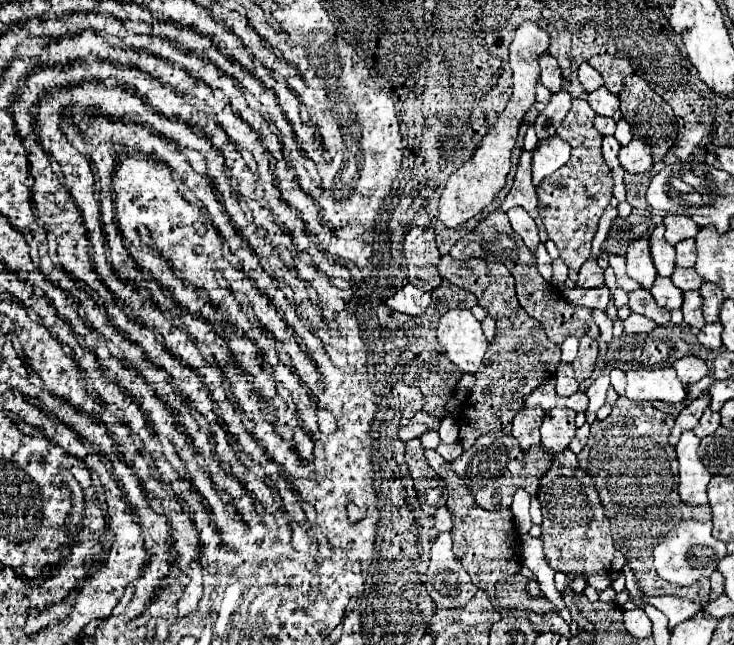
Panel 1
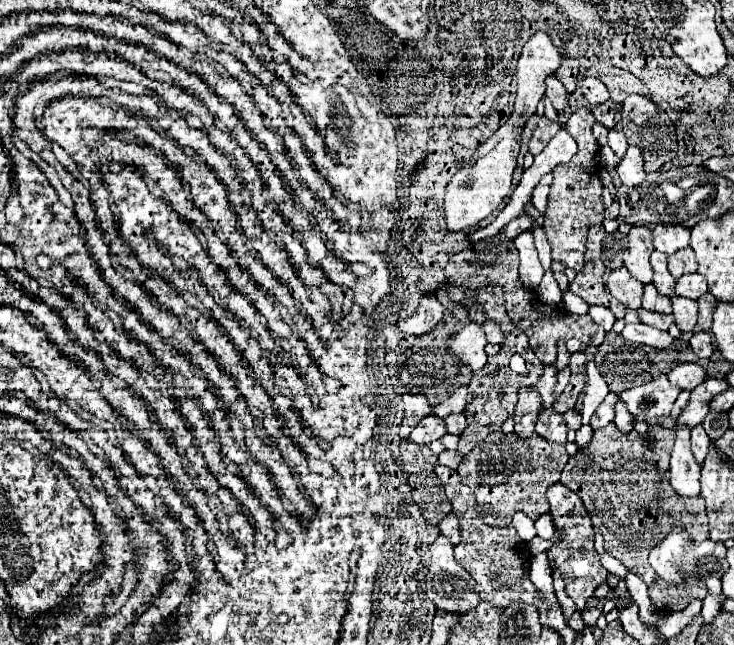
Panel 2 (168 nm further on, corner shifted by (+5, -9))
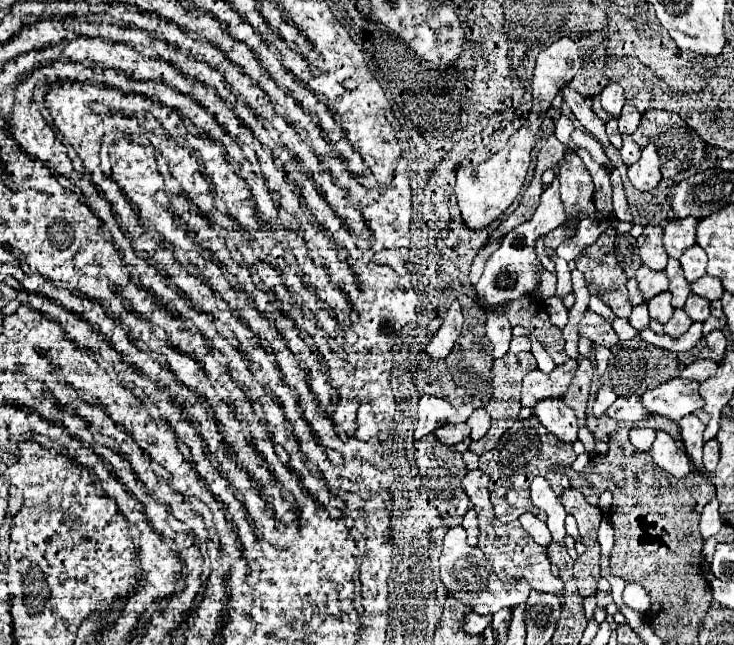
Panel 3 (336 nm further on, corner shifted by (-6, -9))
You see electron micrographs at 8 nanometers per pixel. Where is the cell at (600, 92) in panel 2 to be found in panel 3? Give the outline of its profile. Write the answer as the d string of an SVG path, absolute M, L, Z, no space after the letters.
M609 83L609 85L599 93L599 101L601 101L601 107L603 107L609 115L619 117L621 107L625 105L623 89L621 89L617 83Z

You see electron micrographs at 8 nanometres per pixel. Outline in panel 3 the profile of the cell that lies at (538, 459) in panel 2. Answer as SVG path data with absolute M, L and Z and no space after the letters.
M535 415L529 417L529 423L527 421L525 421L525 425L521 423L515 433L503 435L501 441L491 451L485 451L479 457L479 469L485 475L489 475L491 503L493 503L493 511L495 511L497 519L501 523L509 523L509 521L515 521L523 511L531 511L539 519L545 521L547 515L545 513L541 515L541 509L537 509L529 499L529 485L537 475L541 475L553 485L555 495L561 499L563 489L571 487L571 483L565 473L553 471L553 467L555 465L571 467L575 459L577 459L577 453L573 451L573 447L569 443L563 443L557 437L553 437L553 433L547 433L547 429L543 429L543 425L537 421Z

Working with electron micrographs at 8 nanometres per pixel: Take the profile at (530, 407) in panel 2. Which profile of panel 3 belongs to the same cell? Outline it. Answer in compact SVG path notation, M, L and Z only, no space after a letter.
M567 359L549 375L541 373L539 369L527 373L523 379L521 405L535 409L535 405L543 399L561 397L569 389L575 373L577 373L577 359Z

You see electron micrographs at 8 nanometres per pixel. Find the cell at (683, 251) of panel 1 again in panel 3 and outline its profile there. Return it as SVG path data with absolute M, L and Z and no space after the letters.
M699 245L689 247L681 257L681 267L683 267L683 275L689 283L697 281L699 277L705 275L705 265L707 265L707 255L703 253L703 249Z

